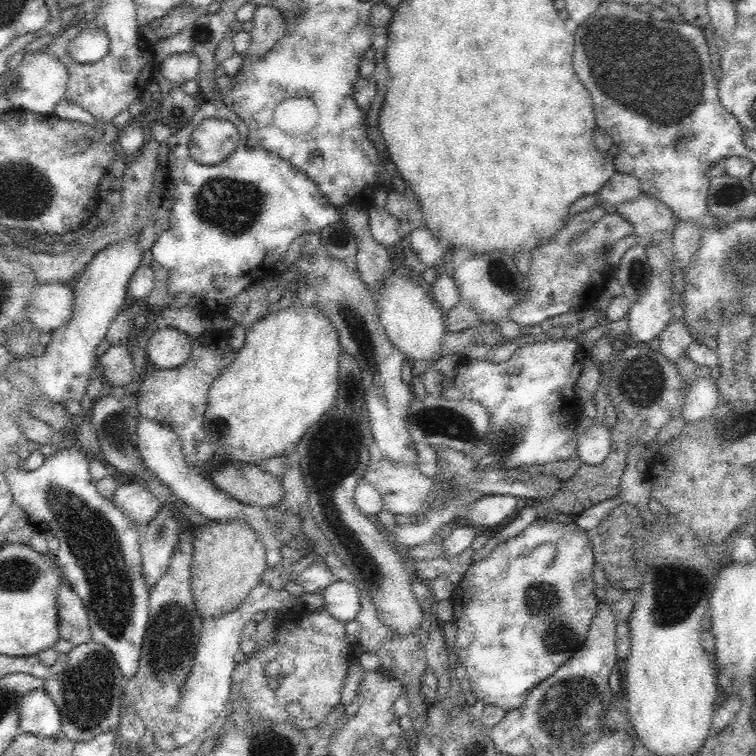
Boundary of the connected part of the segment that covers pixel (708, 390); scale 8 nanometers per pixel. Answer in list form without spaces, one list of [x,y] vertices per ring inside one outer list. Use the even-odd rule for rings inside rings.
[[[711,375],[697,377],[686,388],[681,416],[686,423],[704,420],[718,406],[717,379]]]

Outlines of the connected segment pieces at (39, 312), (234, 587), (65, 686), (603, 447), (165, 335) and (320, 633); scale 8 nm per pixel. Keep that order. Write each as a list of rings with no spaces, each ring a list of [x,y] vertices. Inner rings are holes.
[[[36,284],[28,296],[26,314],[42,332],[54,332],[68,324],[74,312],[71,284]]]
[[[207,520],[204,525],[191,528],[193,558],[190,582],[196,610],[203,619],[236,610],[252,588],[261,583],[267,569],[266,548],[259,534],[243,520]]]
[[[90,640],[86,644],[73,647],[65,657],[62,657],[55,671],[44,680],[44,689],[59,708],[62,734],[79,743],[91,741],[94,737],[102,732],[108,732],[108,730],[116,731],[121,711],[125,706],[124,688],[126,682],[127,679],[123,677],[119,666],[112,658],[112,653],[103,644]]]
[[[592,424],[577,436],[577,455],[583,464],[601,464],[610,453],[612,440],[610,426]]]
[[[165,327],[157,328],[145,346],[147,361],[157,369],[178,368],[190,356],[193,338],[185,332]]]
[[[323,606],[312,610],[312,614],[302,614],[300,624],[288,620],[288,626],[304,626],[304,630],[284,630],[263,651],[256,650],[246,662],[237,663],[231,676],[230,705],[241,696],[245,700],[242,705],[246,707],[242,719],[270,719],[294,724],[300,729],[317,730],[330,714],[330,708],[341,701],[346,670],[353,661],[355,646],[347,640],[345,623],[332,618]],[[268,662],[280,664],[277,676],[264,671]],[[290,704],[302,708],[294,721],[288,715]]]

